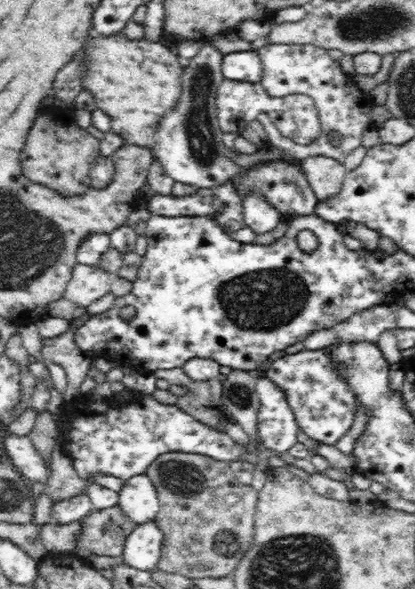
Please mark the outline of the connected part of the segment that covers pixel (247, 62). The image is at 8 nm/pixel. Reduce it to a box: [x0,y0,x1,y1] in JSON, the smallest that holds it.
[221,50,265,83]

